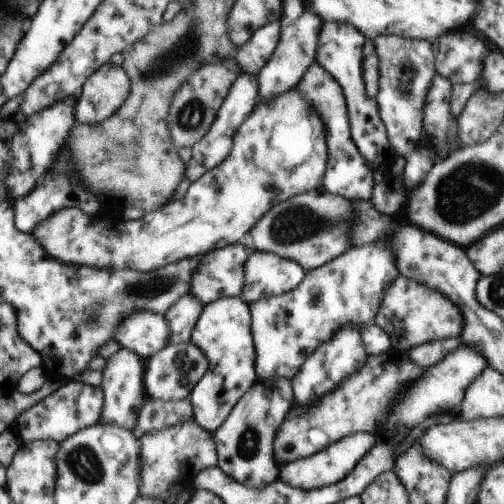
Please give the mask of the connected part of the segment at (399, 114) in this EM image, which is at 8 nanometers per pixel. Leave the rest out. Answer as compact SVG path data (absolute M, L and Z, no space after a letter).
M378 36L374 46L379 58L379 89L375 100L385 124L395 156L408 155L408 144L418 144L423 131L423 108L435 69L435 54L426 40L406 40L402 36Z

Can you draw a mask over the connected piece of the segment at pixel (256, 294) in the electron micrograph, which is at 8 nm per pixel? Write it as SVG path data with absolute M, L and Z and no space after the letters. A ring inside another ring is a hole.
M254 250L246 262L246 284L239 296L244 302L255 303L264 297L278 296L296 288L305 277L305 270L292 259L288 260L274 253Z

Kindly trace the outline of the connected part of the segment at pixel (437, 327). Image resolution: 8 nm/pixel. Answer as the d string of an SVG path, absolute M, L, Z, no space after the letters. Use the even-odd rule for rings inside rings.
M398 276L398 282L394 280L392 286L388 288L388 292L384 296L384 304L380 306L374 322L384 332L388 332L394 348L398 348L400 352L408 352L410 348L424 344L424 342L458 336L462 332L462 324L458 324L460 320L462 320L462 314L449 298L444 298L440 292L434 292L426 286L420 286L418 282L412 282L410 278ZM396 308L398 308L398 322L402 320L402 326L398 326L398 328L396 328ZM412 316L414 316L414 320L412 320Z

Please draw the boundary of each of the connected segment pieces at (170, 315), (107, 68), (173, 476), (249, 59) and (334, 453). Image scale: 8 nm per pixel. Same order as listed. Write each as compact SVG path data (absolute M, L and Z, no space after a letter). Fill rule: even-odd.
M184 295L163 315L170 326L170 344L187 343L206 306L194 295Z
M108 62L98 68L78 95L76 120L80 124L98 124L110 119L126 102L131 79L122 67Z
M195 419L176 424L175 427L163 428L160 431L150 431L138 438L141 444L142 472L140 490L147 497L162 497L168 495L169 488L178 484L180 478L190 478L218 464L218 445L214 434L202 428Z
M274 21L255 30L251 40L233 53L242 73L257 77L276 50L280 36L280 22Z
M367 432L354 433L340 441L328 445L324 450L313 454L312 456L298 459L279 467L279 479L286 485L311 491L322 487L327 487L340 482L352 469L362 460L362 457L368 454L372 446L375 445L376 434Z

